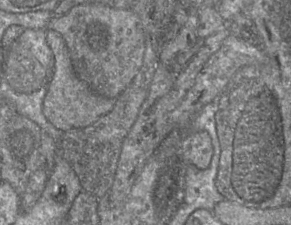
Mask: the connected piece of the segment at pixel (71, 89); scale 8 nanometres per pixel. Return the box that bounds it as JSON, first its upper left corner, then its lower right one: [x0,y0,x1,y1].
[42,30,115,132]

